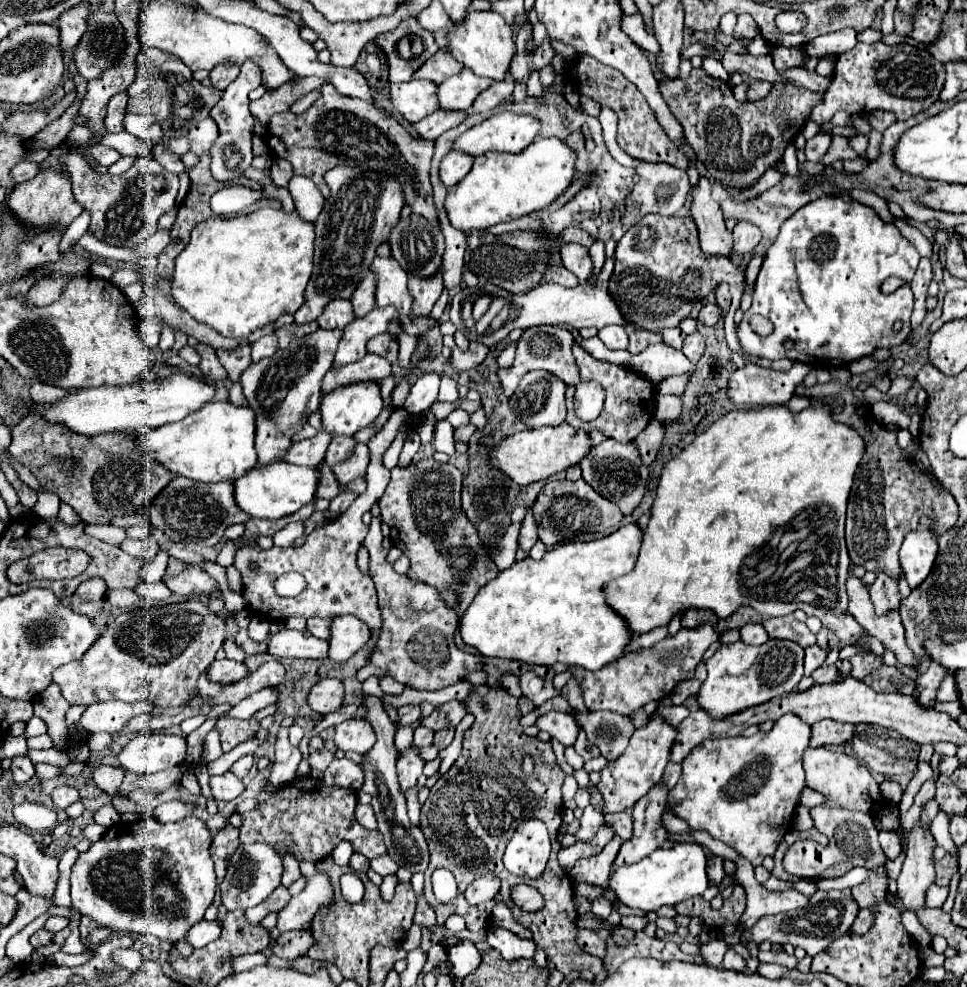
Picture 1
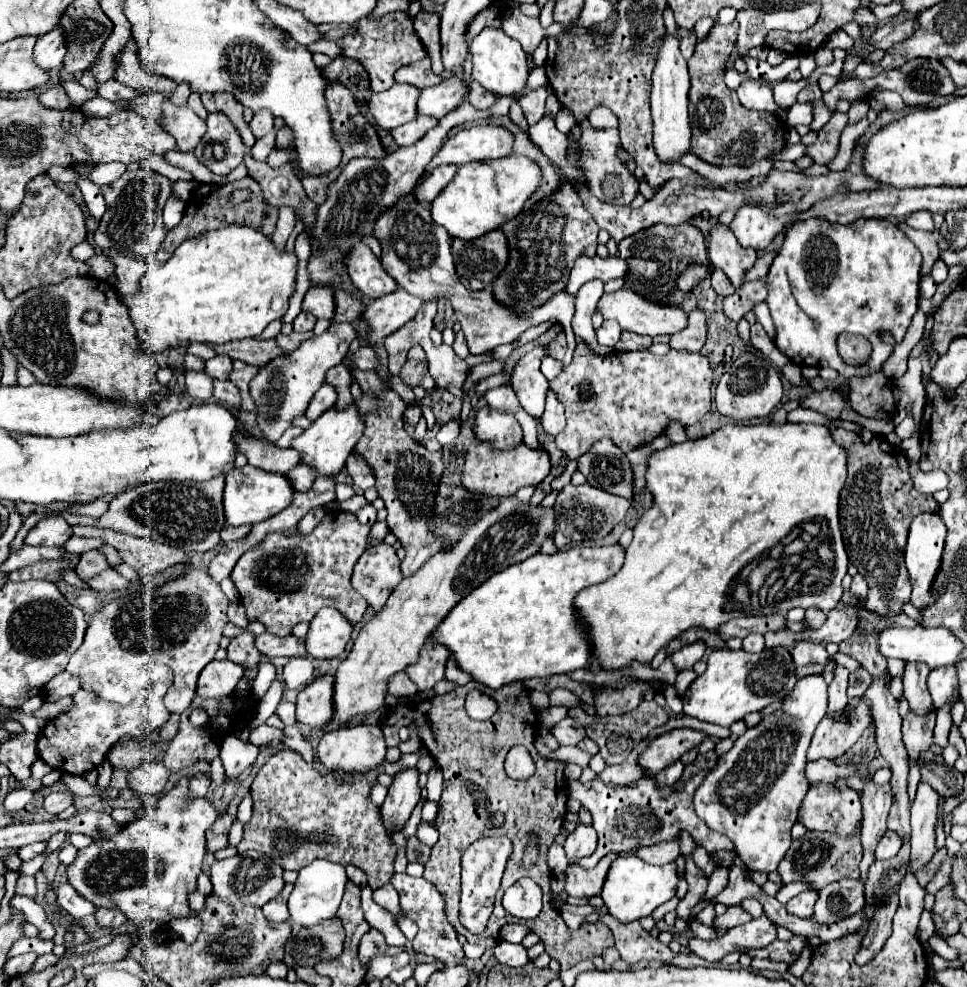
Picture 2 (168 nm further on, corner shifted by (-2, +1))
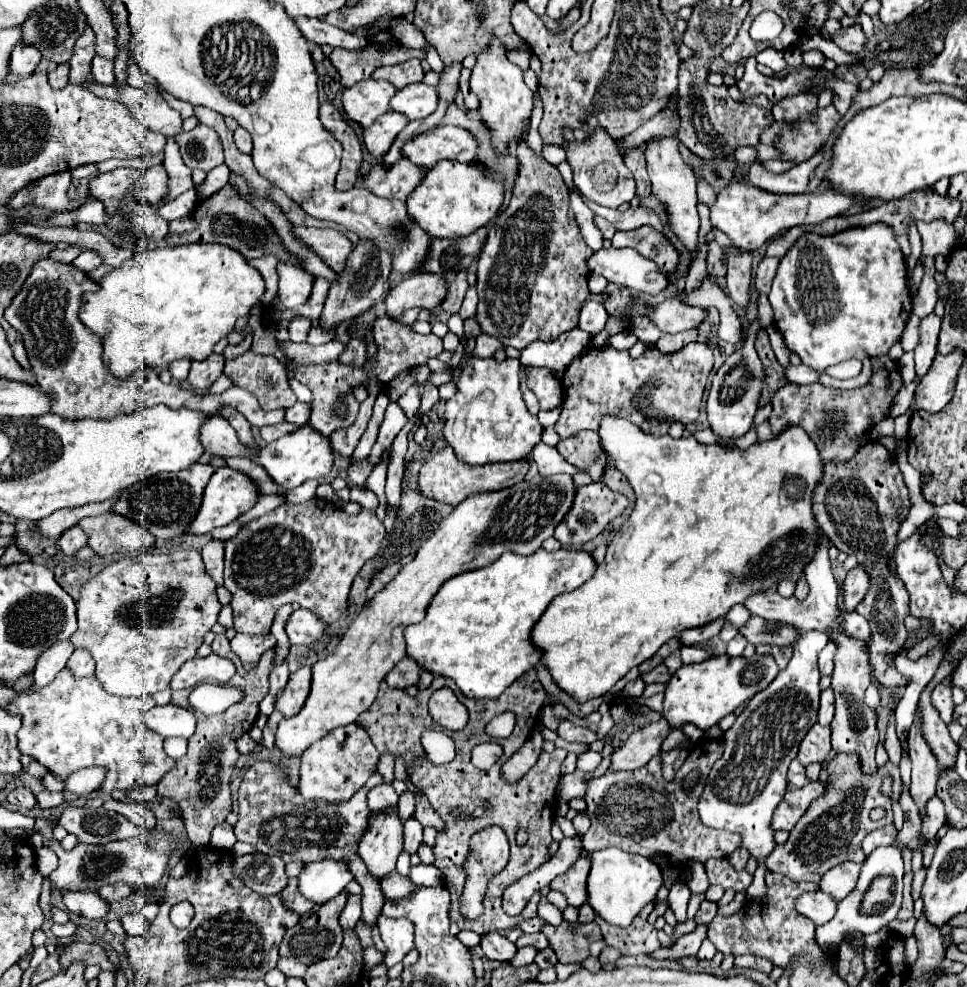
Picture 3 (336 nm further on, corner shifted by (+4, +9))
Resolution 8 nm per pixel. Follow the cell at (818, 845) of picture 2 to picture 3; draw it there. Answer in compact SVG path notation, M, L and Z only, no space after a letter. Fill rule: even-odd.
M837 754L829 764L829 794L825 794L825 798L819 798L817 802L813 802L813 806L809 806L801 822L797 822L797 826L791 830L789 840L777 846L769 854L769 858L765 860L767 868L771 872L779 872L791 878L793 882L817 884L829 868L841 862L847 862L847 860L863 862L865 854L861 852L861 842L871 830L893 822L891 802L899 798L899 790L901 790L899 766L893 766L889 762L883 768L879 768L873 778L865 778L861 770L857 770L857 758L849 754ZM887 776L891 776L891 786L893 786L891 796L885 796L881 792L881 784ZM873 808L883 808L885 818L877 822L871 820L869 812Z

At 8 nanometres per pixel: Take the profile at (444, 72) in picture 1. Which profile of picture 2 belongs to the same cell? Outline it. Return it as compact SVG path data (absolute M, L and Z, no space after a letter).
M425 58L425 60L419 60L419 62L411 64L411 66L399 68L395 72L395 82L411 84L411 86L417 86L419 90L423 90L423 88L439 84L441 78L431 72L431 62L429 62L429 58Z

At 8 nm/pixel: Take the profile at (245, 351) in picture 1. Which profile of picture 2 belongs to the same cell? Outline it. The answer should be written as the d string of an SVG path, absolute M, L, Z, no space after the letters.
M215 356L205 362L205 374L211 378L229 378L233 370L233 360L229 356Z

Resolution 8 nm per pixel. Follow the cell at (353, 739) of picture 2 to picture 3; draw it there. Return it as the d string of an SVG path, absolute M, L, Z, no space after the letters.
M353 722L349 726L339 726L303 752L301 780L297 788L301 790L301 796L307 800L317 800L317 798L329 802L349 800L375 772L377 760L379 760L379 752L361 724Z

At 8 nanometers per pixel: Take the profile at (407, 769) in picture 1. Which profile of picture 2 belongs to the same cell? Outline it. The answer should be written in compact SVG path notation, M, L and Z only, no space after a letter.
M415 768L403 770L395 776L393 784L389 786L389 794L381 806L381 818L385 828L389 830L389 836L397 830L403 830L413 808L421 798L417 778L419 778L419 772Z

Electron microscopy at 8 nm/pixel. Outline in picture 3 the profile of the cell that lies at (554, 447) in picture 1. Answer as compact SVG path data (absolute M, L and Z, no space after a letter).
M451 446L443 448L439 454L431 456L425 460L421 472L419 472L419 488L423 490L425 496L431 496L435 500L447 502L447 504L459 504L463 502L469 494L479 494L479 492L493 492L493 490L503 490L513 484L519 484L523 476L529 472L531 462L529 460L519 460L519 462L491 462L491 464L481 464L473 466L457 458Z

